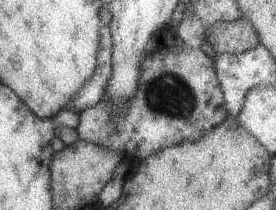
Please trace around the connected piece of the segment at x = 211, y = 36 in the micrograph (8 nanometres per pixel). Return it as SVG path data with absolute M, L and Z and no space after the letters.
M243 17L229 22L214 22L205 28L206 40L215 52L236 54L260 44L257 32Z

